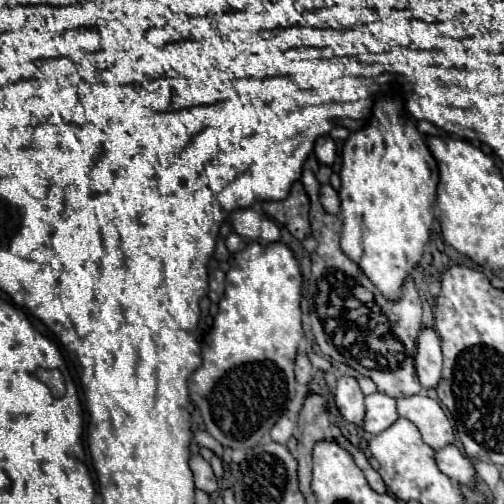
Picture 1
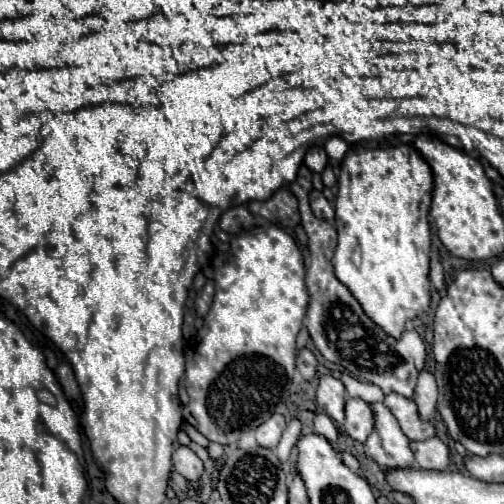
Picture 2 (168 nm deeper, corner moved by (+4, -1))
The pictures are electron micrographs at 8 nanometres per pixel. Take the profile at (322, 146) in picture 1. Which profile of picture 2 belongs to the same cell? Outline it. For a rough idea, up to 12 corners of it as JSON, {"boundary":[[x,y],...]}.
{"boundary":[[311,146],[305,164],[313,172],[323,172],[329,156],[325,148]]}

